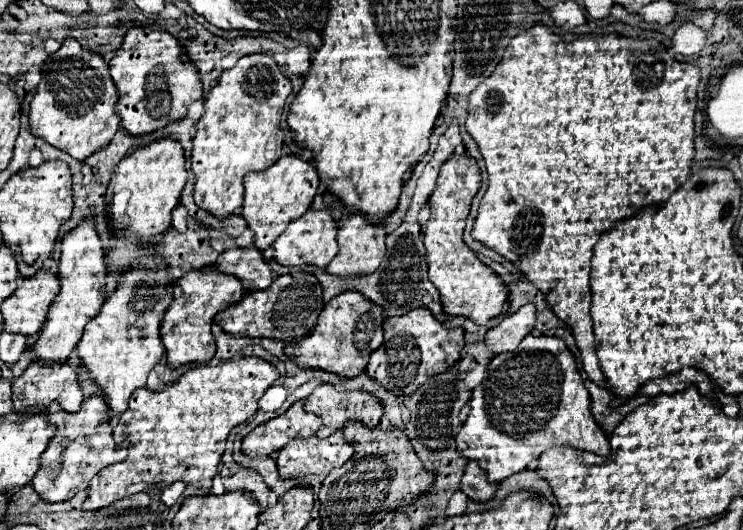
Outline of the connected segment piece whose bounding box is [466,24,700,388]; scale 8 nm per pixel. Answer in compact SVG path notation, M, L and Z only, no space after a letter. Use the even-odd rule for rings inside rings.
M536 24L510 40L502 62L496 66L496 72L490 78L484 78L482 84L470 94L466 130L478 144L488 172L488 190L480 202L480 210L474 220L472 238L484 244L486 248L496 250L506 260L510 260L520 270L520 274L546 296L550 310L572 330L588 378L602 388L606 386L606 380L598 366L594 334L592 334L592 316L590 316L592 250L594 244L600 240L600 234L612 230L616 222L636 216L642 208L666 202L672 196L672 192L676 192L688 180L692 160L694 160L694 112L696 112L698 82L700 82L700 68L696 64L676 62L670 50L658 44L656 40L632 40L632 38L608 34L608 36L584 36L574 42L564 42L560 36L552 34L548 26Z

